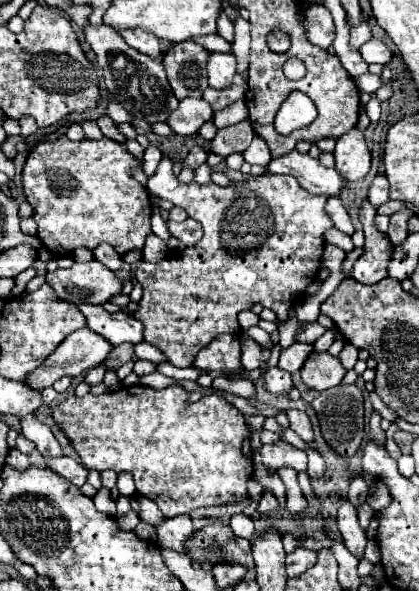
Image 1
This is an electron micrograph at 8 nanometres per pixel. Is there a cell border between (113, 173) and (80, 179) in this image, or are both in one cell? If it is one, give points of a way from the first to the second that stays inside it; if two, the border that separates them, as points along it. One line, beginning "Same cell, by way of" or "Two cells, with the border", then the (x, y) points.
Same cell, by way of (96, 170)

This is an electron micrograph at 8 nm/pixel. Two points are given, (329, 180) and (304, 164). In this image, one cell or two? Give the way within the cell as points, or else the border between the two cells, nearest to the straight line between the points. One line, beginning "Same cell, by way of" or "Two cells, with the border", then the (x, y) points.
Same cell, by way of (315, 176)

